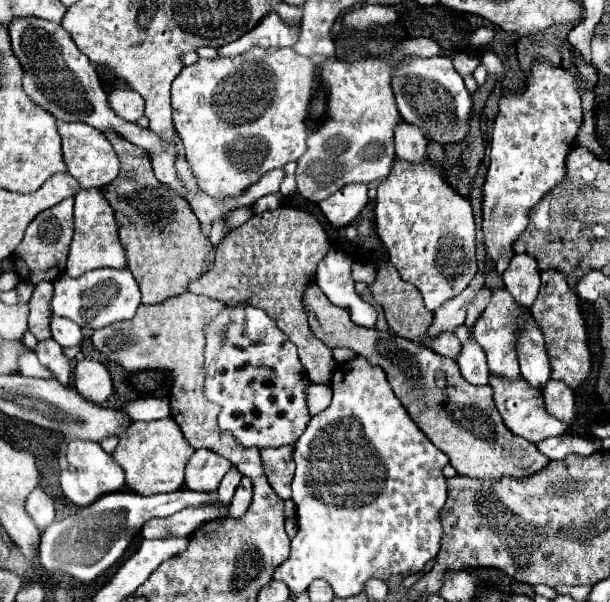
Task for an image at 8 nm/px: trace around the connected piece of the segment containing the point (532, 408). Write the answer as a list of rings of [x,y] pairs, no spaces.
[[[489,375],[489,385],[493,389],[495,405],[497,405],[499,413],[501,413],[507,429],[513,435],[519,435],[519,437],[527,439],[529,443],[539,443],[539,441],[543,441],[547,437],[563,435],[567,431],[569,425],[565,421],[559,421],[557,417],[553,417],[553,415],[547,413],[541,391],[537,391],[535,387],[531,387],[529,383],[525,383],[525,379],[511,381],[511,379],[501,379],[497,375]]]

